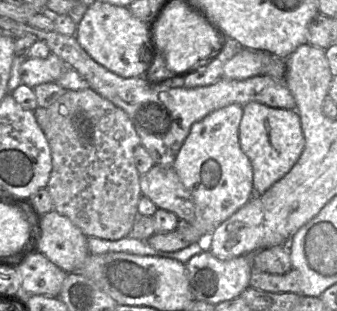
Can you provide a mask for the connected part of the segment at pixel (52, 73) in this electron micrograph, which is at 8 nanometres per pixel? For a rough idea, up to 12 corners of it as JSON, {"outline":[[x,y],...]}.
{"outline":[[50,54],[26,58],[19,68],[22,84],[56,82],[66,63]]}

